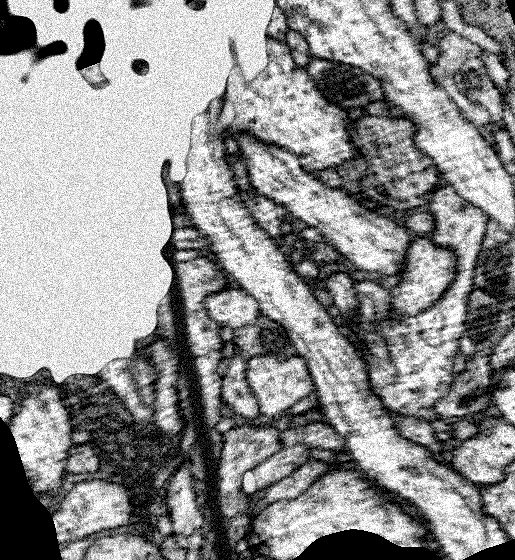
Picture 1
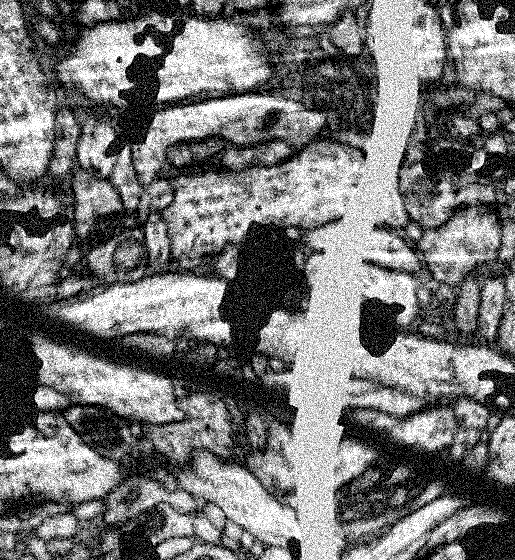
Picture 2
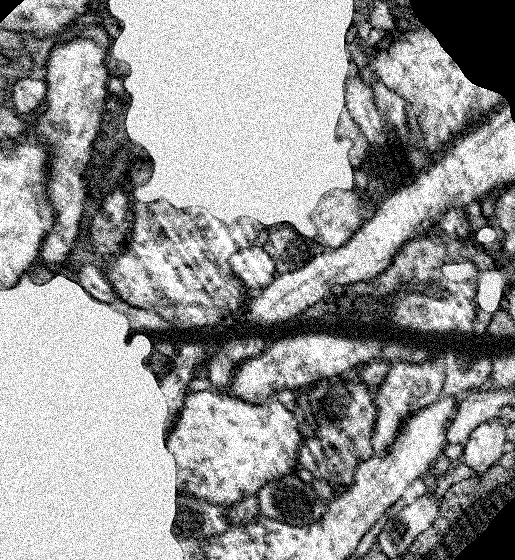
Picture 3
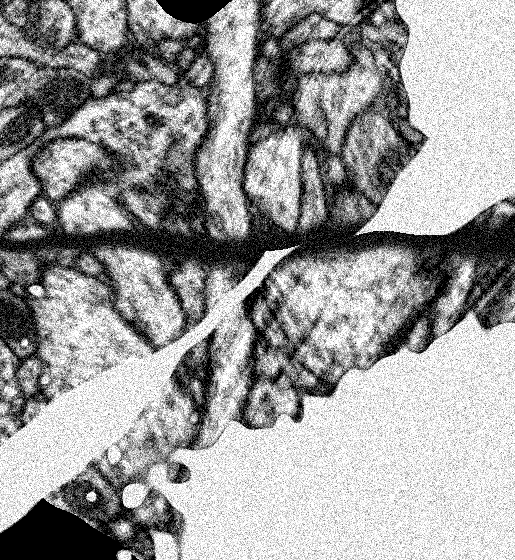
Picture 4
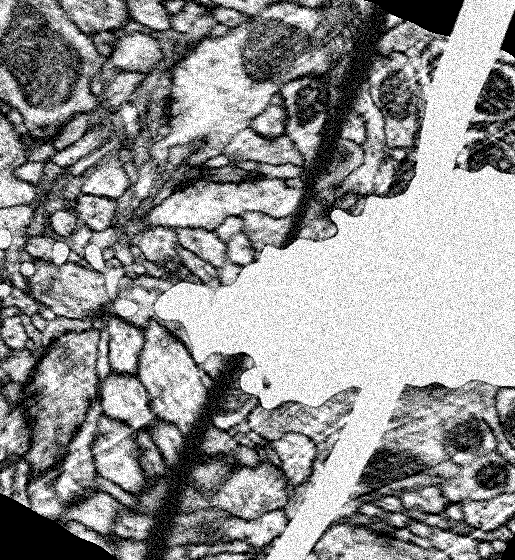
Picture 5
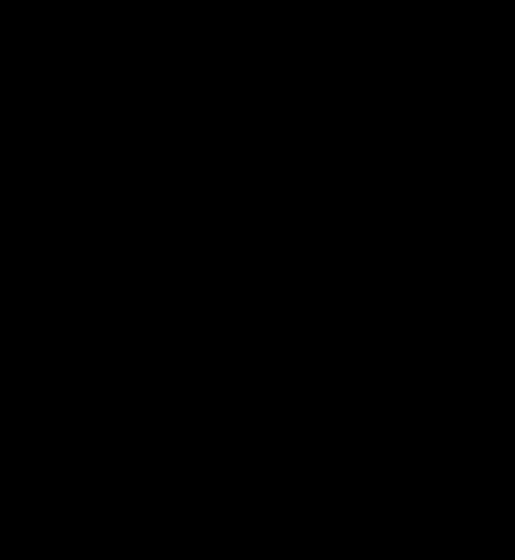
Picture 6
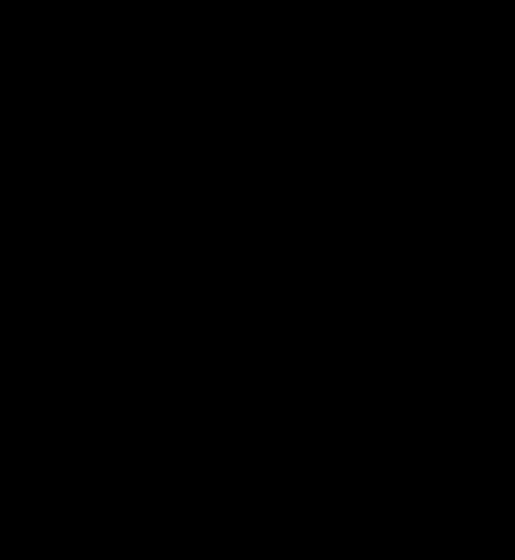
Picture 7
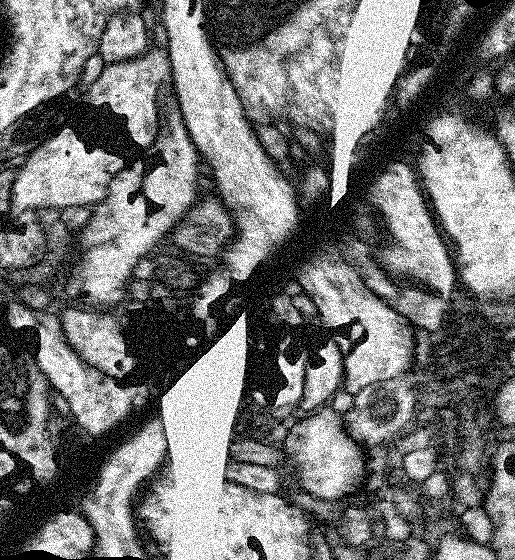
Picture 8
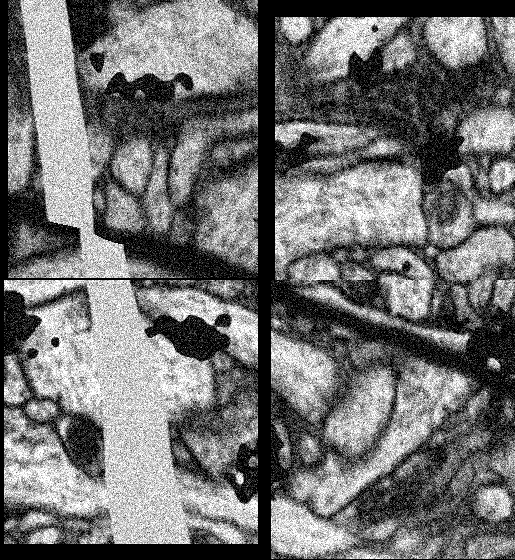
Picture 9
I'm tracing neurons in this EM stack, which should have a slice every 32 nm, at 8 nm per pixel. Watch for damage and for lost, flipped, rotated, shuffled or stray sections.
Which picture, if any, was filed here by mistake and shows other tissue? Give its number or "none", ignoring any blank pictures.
5

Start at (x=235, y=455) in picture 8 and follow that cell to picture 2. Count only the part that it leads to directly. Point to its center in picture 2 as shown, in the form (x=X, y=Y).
(x=466, y=314)

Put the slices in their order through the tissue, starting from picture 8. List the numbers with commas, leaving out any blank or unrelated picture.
8, 2, 9, 1, 4, 3

